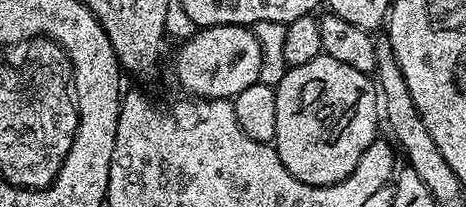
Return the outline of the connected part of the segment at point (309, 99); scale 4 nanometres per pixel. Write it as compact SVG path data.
M321 53L314 61L306 65L289 67L282 81L276 86L276 104L278 105L278 129L274 146L282 165L306 185L334 185L358 165L362 153L378 138L376 126L382 123L382 103L378 98L378 87L366 73L334 61L334 57Z

